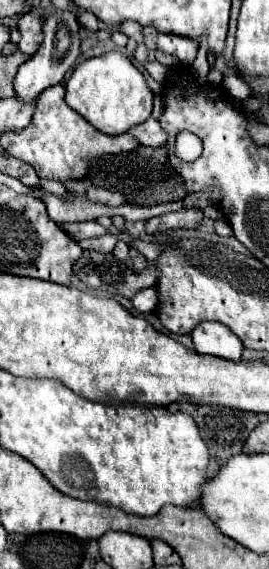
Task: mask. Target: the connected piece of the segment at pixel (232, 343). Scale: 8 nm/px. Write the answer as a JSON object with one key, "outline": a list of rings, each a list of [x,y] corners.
{"outline":[[[217,322],[199,324],[191,332],[191,338],[199,354],[209,354],[209,356],[225,358],[225,360],[229,358],[233,362],[241,358],[241,352],[243,352],[241,340],[223,324],[217,324]]]}

